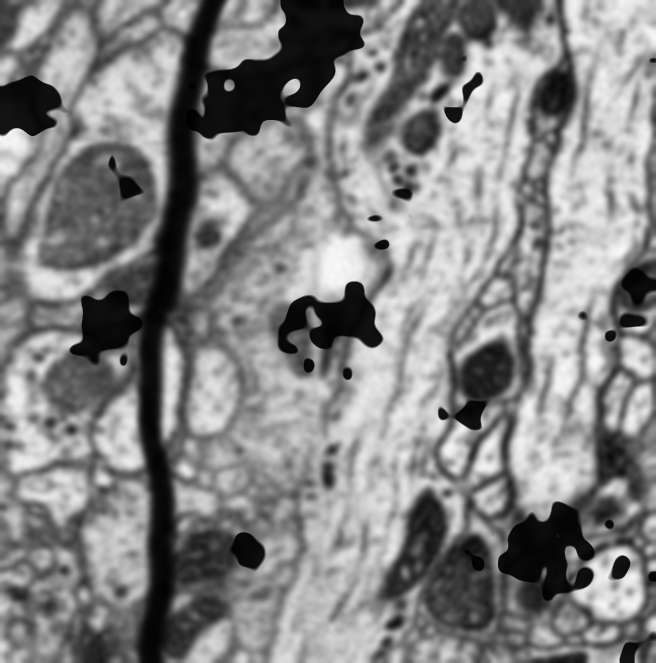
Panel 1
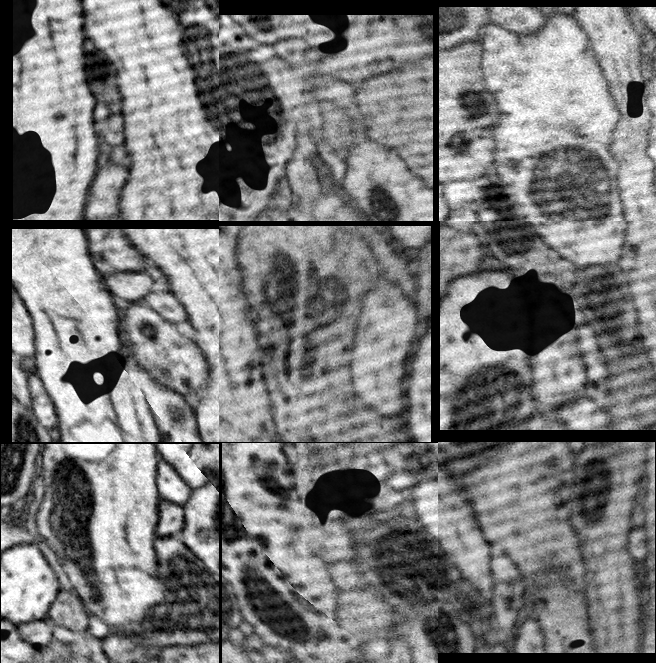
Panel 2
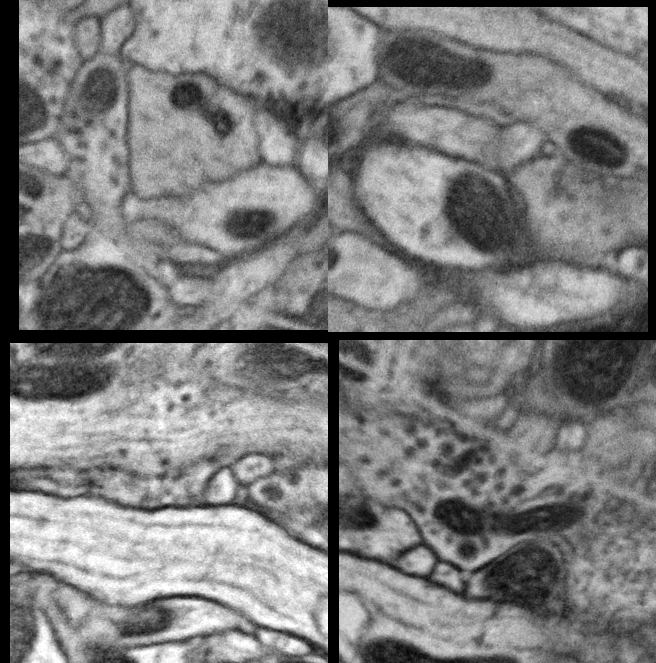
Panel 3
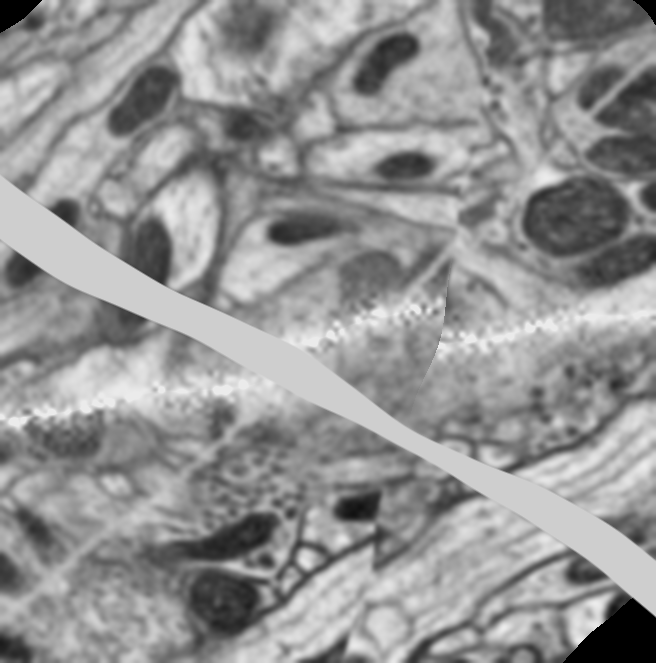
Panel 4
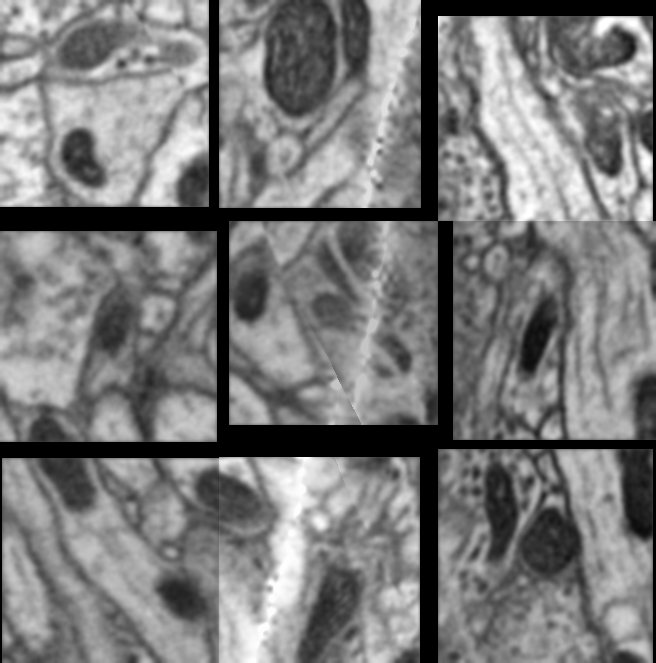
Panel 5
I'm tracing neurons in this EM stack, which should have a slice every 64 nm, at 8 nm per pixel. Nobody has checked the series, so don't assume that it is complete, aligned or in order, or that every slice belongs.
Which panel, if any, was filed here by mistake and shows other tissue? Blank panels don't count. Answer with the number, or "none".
none

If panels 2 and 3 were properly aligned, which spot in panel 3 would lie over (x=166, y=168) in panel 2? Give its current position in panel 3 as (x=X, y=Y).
(x=127, y=441)

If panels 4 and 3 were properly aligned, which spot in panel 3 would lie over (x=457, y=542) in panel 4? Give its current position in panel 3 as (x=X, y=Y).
(x=249, y=546)

